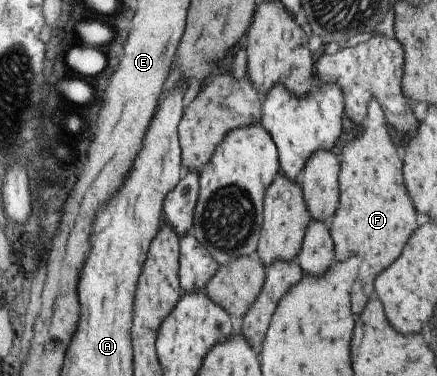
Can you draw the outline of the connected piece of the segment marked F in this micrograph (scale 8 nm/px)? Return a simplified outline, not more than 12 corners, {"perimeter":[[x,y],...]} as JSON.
{"perimeter":[[381,106],[341,149],[335,261],[351,313],[417,227]]}

